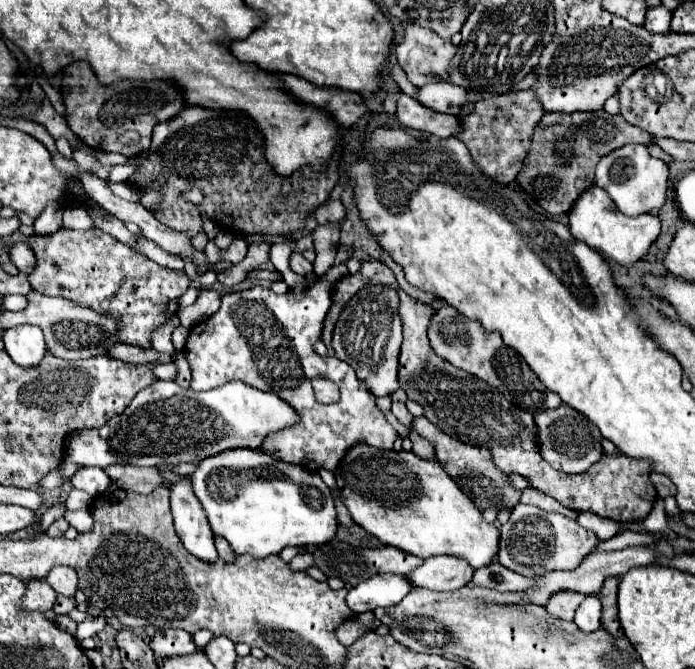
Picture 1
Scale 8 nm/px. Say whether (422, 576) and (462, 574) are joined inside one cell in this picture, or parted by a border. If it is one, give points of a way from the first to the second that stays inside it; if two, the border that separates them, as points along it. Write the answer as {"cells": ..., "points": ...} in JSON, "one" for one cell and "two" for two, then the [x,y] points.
{"cells":"one","points":[[423,575]]}

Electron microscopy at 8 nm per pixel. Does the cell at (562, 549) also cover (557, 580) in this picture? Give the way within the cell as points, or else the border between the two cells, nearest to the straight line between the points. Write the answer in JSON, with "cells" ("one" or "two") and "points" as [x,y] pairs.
{"cells":"two","points":[[533,579],[540,577],[540,574],[550,573],[551,571],[576,569],[589,553],[596,550]]}

